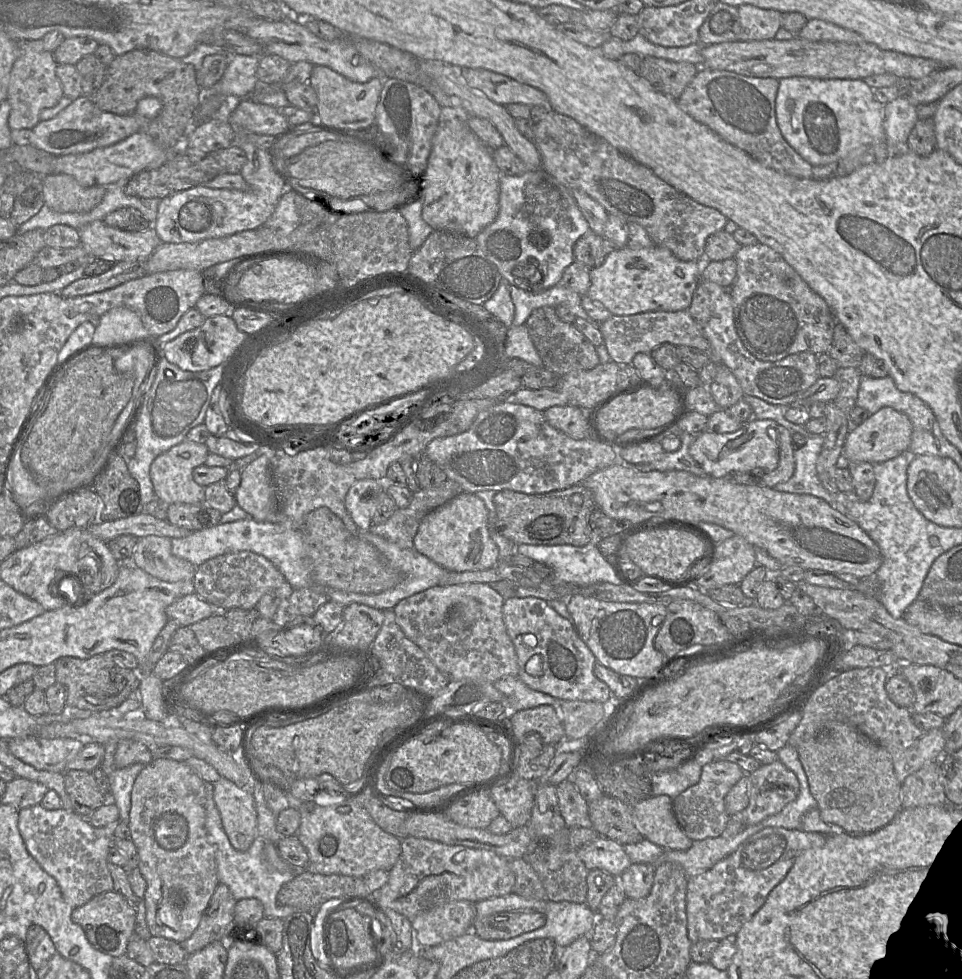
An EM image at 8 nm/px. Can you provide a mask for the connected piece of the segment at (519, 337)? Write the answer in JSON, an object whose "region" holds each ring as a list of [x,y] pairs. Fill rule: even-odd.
{"region":[[[526,324],[508,328],[504,353],[506,359],[518,358],[537,367],[544,367],[534,347]]]}

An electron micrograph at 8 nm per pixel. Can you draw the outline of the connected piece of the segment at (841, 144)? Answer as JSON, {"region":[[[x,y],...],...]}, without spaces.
{"region":[[[779,79],[775,111],[779,129],[785,140],[813,167],[838,162],[853,150],[885,141],[885,106],[876,100],[873,88],[867,85],[864,79]]]}

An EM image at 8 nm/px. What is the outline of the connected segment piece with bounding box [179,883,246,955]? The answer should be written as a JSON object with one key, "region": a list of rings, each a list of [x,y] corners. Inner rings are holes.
{"region":[[[219,883],[211,897],[209,905],[203,913],[194,933],[183,943],[187,955],[191,955],[216,941],[238,939],[246,941],[243,930],[234,924],[234,908],[237,900],[229,888]]]}

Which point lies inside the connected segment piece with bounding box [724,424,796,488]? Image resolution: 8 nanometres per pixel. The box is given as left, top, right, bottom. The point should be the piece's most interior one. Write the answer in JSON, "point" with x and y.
{"point":[784,471]}

